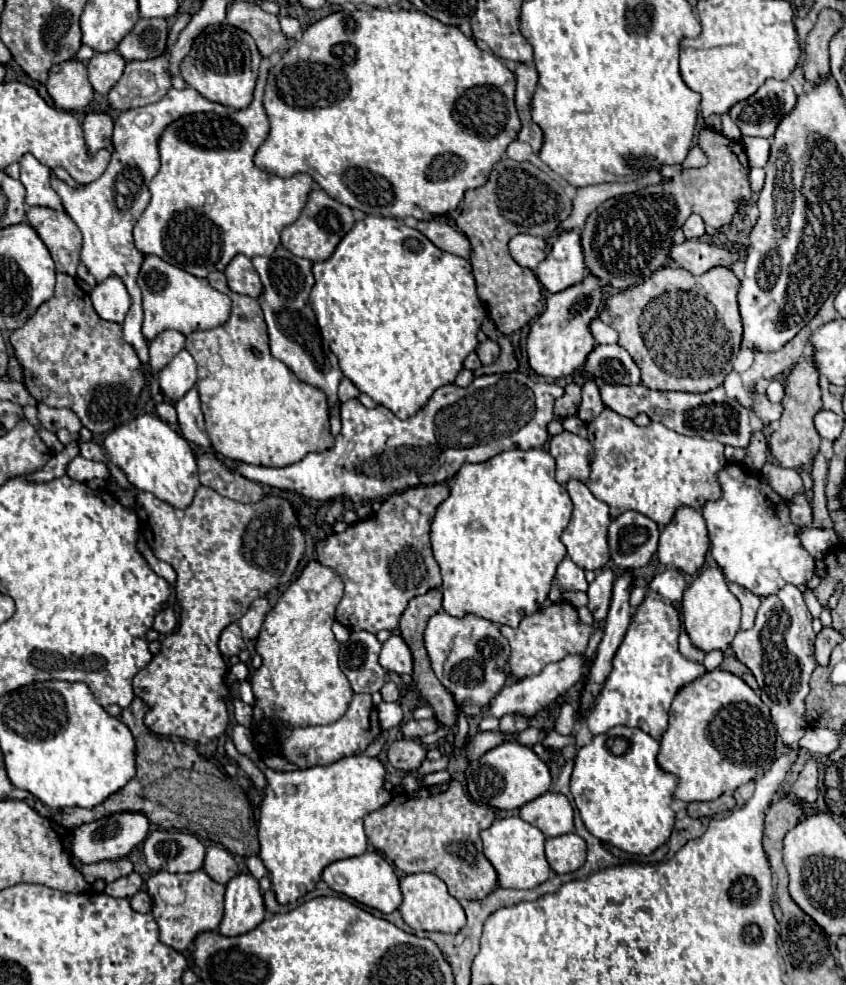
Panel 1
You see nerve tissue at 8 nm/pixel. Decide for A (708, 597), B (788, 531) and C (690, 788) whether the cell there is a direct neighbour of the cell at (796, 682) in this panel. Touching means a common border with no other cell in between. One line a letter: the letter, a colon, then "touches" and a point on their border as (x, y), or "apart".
A: touches (733, 640)
B: touches (781, 588)
C: touches (770, 712)

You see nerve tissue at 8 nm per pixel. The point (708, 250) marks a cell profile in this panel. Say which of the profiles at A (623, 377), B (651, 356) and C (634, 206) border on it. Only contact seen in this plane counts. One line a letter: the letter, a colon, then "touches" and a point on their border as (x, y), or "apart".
A: apart
B: touches (703, 272)
C: touches (668, 253)

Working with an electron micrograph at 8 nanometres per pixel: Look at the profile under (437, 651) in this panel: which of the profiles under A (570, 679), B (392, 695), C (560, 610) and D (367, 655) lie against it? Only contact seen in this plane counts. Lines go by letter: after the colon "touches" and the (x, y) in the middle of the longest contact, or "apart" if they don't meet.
A: touches (493, 698)
B: apart
C: touches (509, 649)
D: apart

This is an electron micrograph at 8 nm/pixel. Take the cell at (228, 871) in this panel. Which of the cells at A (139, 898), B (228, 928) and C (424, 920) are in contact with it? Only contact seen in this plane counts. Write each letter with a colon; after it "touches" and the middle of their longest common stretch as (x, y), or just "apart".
A: apart
B: touches (232, 877)
C: apart

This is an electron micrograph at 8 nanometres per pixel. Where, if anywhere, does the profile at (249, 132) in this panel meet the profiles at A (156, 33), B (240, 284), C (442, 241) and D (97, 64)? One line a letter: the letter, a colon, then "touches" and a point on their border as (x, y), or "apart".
A: apart
B: touches (234, 257)
C: apart
D: apart

